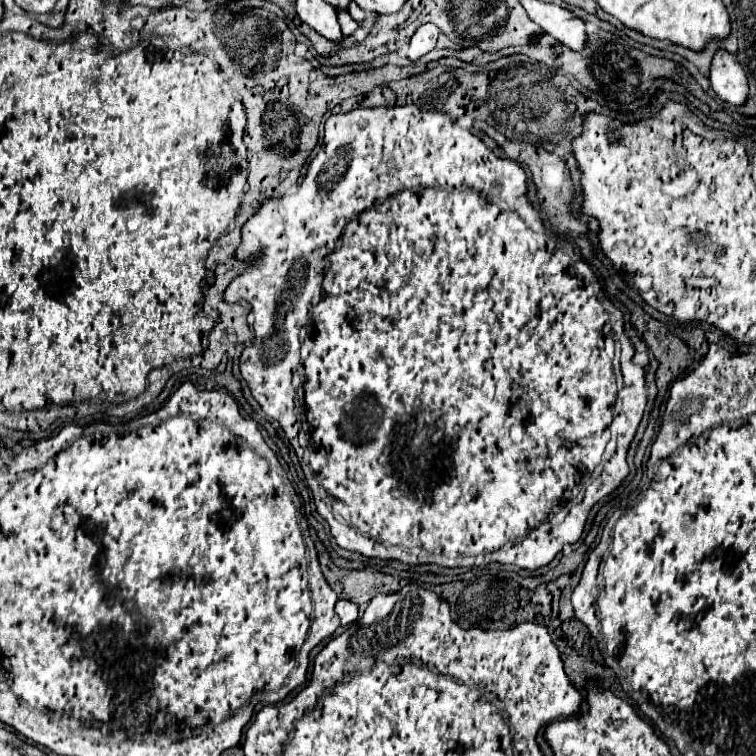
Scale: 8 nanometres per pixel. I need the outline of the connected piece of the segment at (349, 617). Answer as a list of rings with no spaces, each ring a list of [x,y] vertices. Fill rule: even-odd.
[[[338,600],[336,602],[336,614],[340,616],[342,626],[348,626],[358,618],[358,604],[352,600]]]

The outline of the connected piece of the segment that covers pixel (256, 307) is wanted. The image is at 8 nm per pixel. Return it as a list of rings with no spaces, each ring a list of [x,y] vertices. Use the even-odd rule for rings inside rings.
[[[394,106],[394,112],[374,114],[374,118],[328,118],[324,124],[322,152],[306,164],[306,176],[296,194],[266,198],[258,212],[242,226],[242,244],[236,256],[246,260],[254,256],[254,252],[260,252],[258,264],[242,274],[242,278],[236,278],[224,294],[226,302],[250,302],[256,316],[254,346],[246,348],[240,356],[242,378],[262,410],[270,418],[276,418],[286,432],[314,494],[316,510],[330,524],[332,536],[340,548],[360,552],[368,558],[392,558],[406,564],[440,564],[454,568],[502,562],[536,570],[552,562],[564,544],[572,544],[580,538],[590,508],[610,494],[628,474],[626,452],[646,406],[644,370],[630,362],[634,347],[625,335],[624,323],[617,320],[612,328],[611,322],[617,315],[611,316],[602,308],[592,284],[574,270],[570,252],[562,248],[564,242],[554,242],[554,234],[546,232],[540,222],[524,222],[522,216],[540,214],[526,200],[526,174],[518,162],[500,160],[478,136],[458,128],[452,118],[440,112],[424,112],[416,106]],[[612,333],[621,347],[624,390],[620,392],[612,370]],[[508,410],[516,410],[520,416],[524,414],[524,418],[512,418]],[[608,428],[616,436],[616,452],[604,464],[600,476],[590,482],[590,474],[600,464],[610,440]],[[582,488],[586,488],[584,498],[568,508],[568,514],[556,522],[554,516],[562,510],[562,502],[568,502]]]

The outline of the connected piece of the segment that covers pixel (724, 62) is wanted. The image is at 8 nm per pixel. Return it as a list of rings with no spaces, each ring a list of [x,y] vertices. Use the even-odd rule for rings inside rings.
[[[728,50],[714,52],[708,80],[720,100],[736,106],[746,102],[746,96],[748,96],[746,72],[742,70],[736,56],[730,54]]]

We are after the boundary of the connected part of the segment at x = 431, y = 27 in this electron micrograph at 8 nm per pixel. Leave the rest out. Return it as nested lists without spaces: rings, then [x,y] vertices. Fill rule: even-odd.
[[[430,22],[420,24],[420,26],[416,28],[416,32],[412,34],[412,38],[410,38],[408,58],[410,58],[410,60],[416,60],[416,58],[420,58],[422,54],[428,54],[428,52],[436,46],[438,34],[440,34],[440,30],[438,30],[436,24],[430,24]]]

